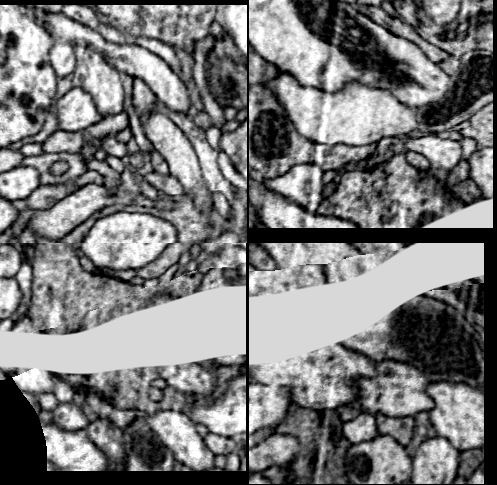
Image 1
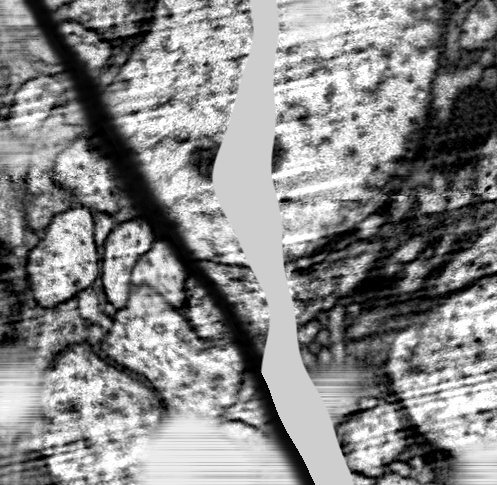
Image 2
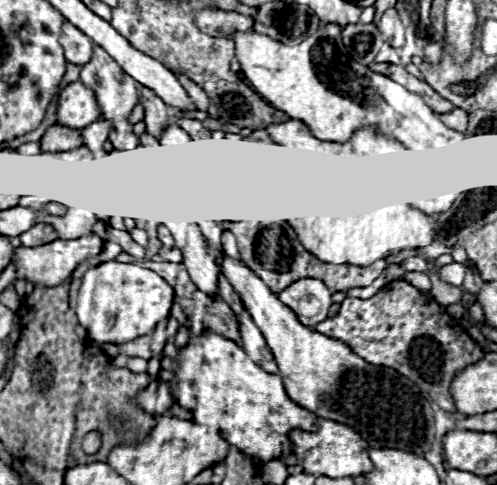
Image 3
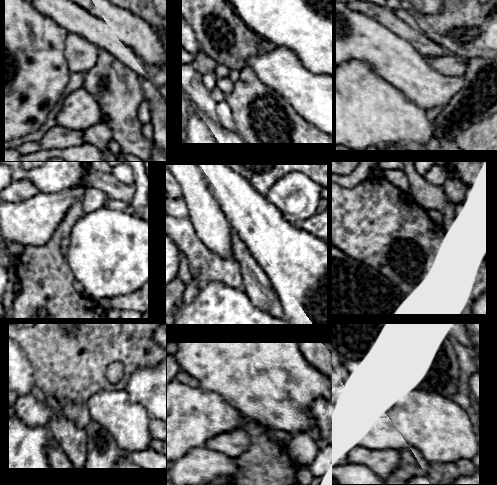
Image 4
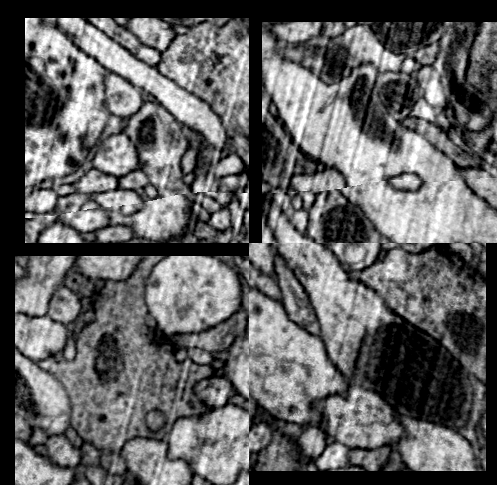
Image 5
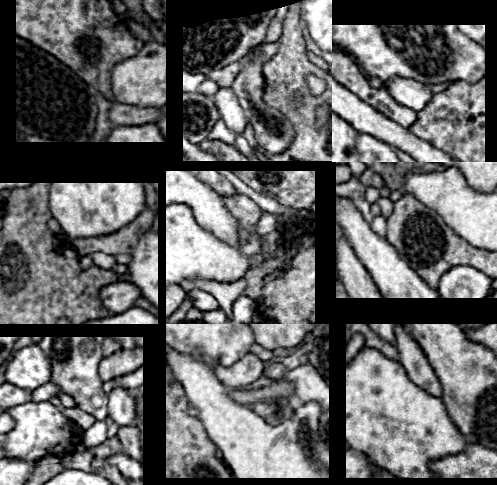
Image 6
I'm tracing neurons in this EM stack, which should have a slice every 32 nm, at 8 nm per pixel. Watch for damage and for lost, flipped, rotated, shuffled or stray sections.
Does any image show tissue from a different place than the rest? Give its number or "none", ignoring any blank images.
2

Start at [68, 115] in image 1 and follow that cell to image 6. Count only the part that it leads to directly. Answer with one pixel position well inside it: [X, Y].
[29, 369]

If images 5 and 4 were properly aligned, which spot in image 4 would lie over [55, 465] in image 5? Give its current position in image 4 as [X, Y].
[24, 427]

